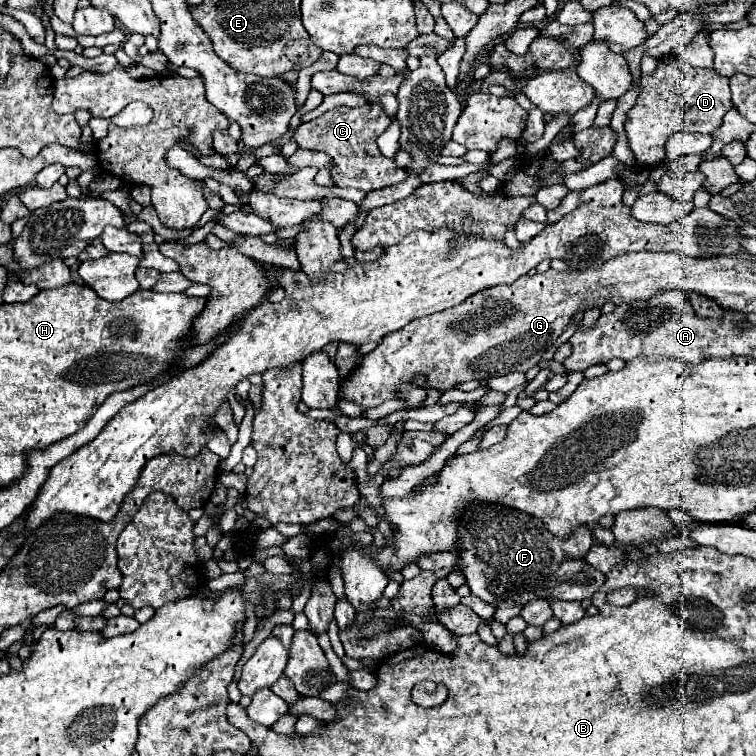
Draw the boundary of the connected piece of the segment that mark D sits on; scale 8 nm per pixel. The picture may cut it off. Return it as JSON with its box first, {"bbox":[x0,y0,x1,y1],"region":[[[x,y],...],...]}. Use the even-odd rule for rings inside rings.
{"bbox":[625,56,731,170],"region":[[[679,56],[661,58],[655,72],[643,76],[641,84],[643,90],[637,96],[635,106],[627,112],[625,122],[629,148],[635,156],[635,166],[639,168],[649,170],[665,158],[665,142],[671,134],[681,130],[711,134],[731,110],[729,78],[715,74],[715,70],[693,68]]]}

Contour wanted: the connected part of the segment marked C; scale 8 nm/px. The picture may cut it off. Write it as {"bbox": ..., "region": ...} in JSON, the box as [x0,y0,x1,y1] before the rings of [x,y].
{"bbox":[293,104,405,192],"region":[[[365,104],[359,108],[337,106],[311,122],[299,124],[293,138],[299,144],[299,148],[321,150],[333,158],[331,178],[337,186],[349,186],[349,188],[359,188],[363,192],[369,192],[383,186],[391,186],[405,178],[405,170],[399,168],[395,160],[385,158],[379,152],[375,142],[387,130],[389,124],[391,118],[383,114],[381,108],[375,104]]]}

